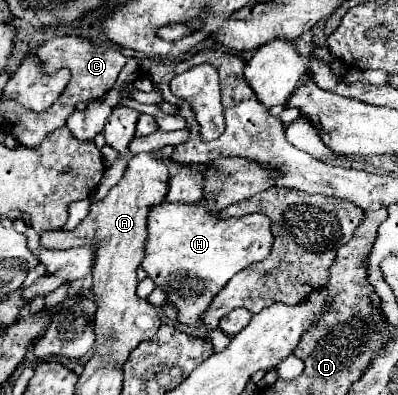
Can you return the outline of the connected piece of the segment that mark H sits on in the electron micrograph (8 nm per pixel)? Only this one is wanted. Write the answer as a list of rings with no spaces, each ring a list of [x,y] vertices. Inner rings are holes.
[[[205,198],[197,204],[161,202],[149,212],[147,256],[141,266],[175,306],[179,324],[201,330],[211,340],[215,352],[221,352],[231,338],[219,328],[207,328],[203,314],[211,306],[213,296],[217,296],[235,274],[267,258],[273,242],[271,218],[265,214],[221,218],[219,212],[209,212]],[[173,292],[181,300],[173,300]]]

